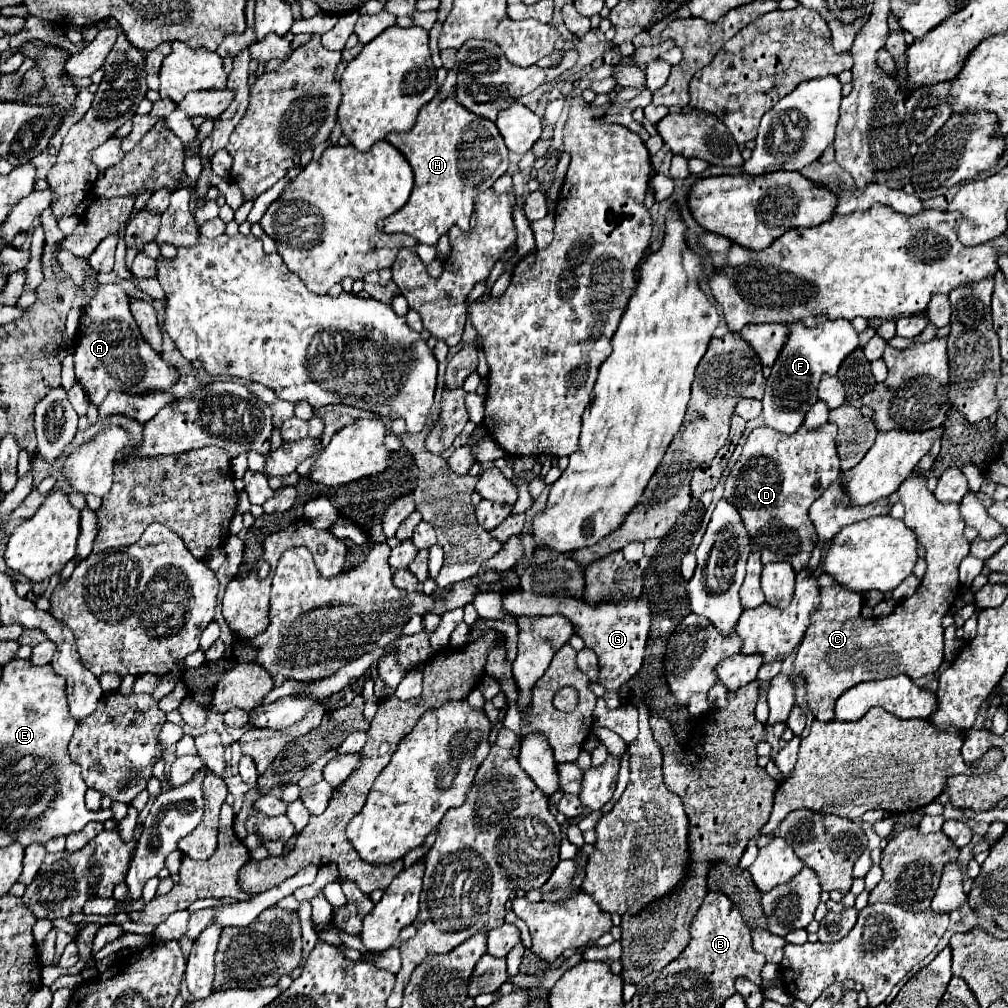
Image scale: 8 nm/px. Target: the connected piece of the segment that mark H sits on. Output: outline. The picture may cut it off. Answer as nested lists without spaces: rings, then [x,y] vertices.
[[[437,95],[431,103],[427,103],[427,107],[423,107],[419,111],[417,123],[411,131],[389,133],[385,139],[391,145],[395,145],[409,161],[409,165],[415,173],[415,187],[413,187],[413,193],[411,193],[407,205],[403,209],[399,209],[397,213],[379,221],[377,227],[383,233],[407,233],[407,235],[415,237],[417,243],[423,243],[423,245],[437,245],[439,237],[455,225],[461,231],[469,231],[469,219],[473,213],[475,197],[479,195],[479,191],[489,189],[509,167],[509,159],[507,159],[509,151],[507,151],[495,123],[487,121],[483,117],[475,117],[471,111],[463,109],[455,101],[455,95],[449,95],[449,99],[445,99],[445,101],[441,101]]]

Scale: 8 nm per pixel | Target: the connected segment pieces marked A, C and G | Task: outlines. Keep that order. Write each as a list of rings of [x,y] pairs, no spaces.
[[[117,283],[99,285],[89,307],[83,309],[77,349],[73,355],[75,379],[95,407],[99,407],[109,391],[147,395],[155,391],[167,391],[179,381],[179,371],[163,361],[161,355],[155,353],[147,341],[143,341],[129,309],[129,295]]]
[[[913,473],[901,487],[901,503],[905,505],[905,525],[915,531],[919,543],[925,547],[927,571],[917,593],[895,607],[885,619],[863,619],[859,593],[839,589],[831,577],[817,579],[821,591],[819,609],[811,615],[807,635],[797,649],[795,671],[807,679],[807,703],[819,721],[835,719],[835,701],[851,687],[897,675],[919,679],[927,673],[937,673],[943,663],[943,617],[951,611],[959,589],[959,563],[969,551],[965,539],[965,523],[957,503],[939,503],[925,487],[927,475]]]
[[[511,591],[511,593],[503,593],[503,609],[511,617],[521,617],[521,615],[539,617],[539,615],[555,615],[555,613],[567,617],[575,625],[577,635],[583,637],[585,645],[597,653],[599,683],[607,691],[619,689],[641,669],[649,625],[651,625],[649,601],[645,597],[621,601],[621,603],[601,603],[591,607],[585,601],[573,597],[551,597],[551,595],[537,595],[525,591]]]

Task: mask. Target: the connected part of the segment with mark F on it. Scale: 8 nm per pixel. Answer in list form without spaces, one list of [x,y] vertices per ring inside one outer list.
[[[817,317],[819,325],[809,329],[805,325],[789,325],[791,339],[783,347],[779,359],[771,367],[771,377],[767,379],[763,397],[763,421],[767,427],[779,433],[795,433],[807,415],[807,411],[817,403],[817,385],[823,373],[835,375],[843,359],[859,347],[859,333],[847,319],[825,319]]]

